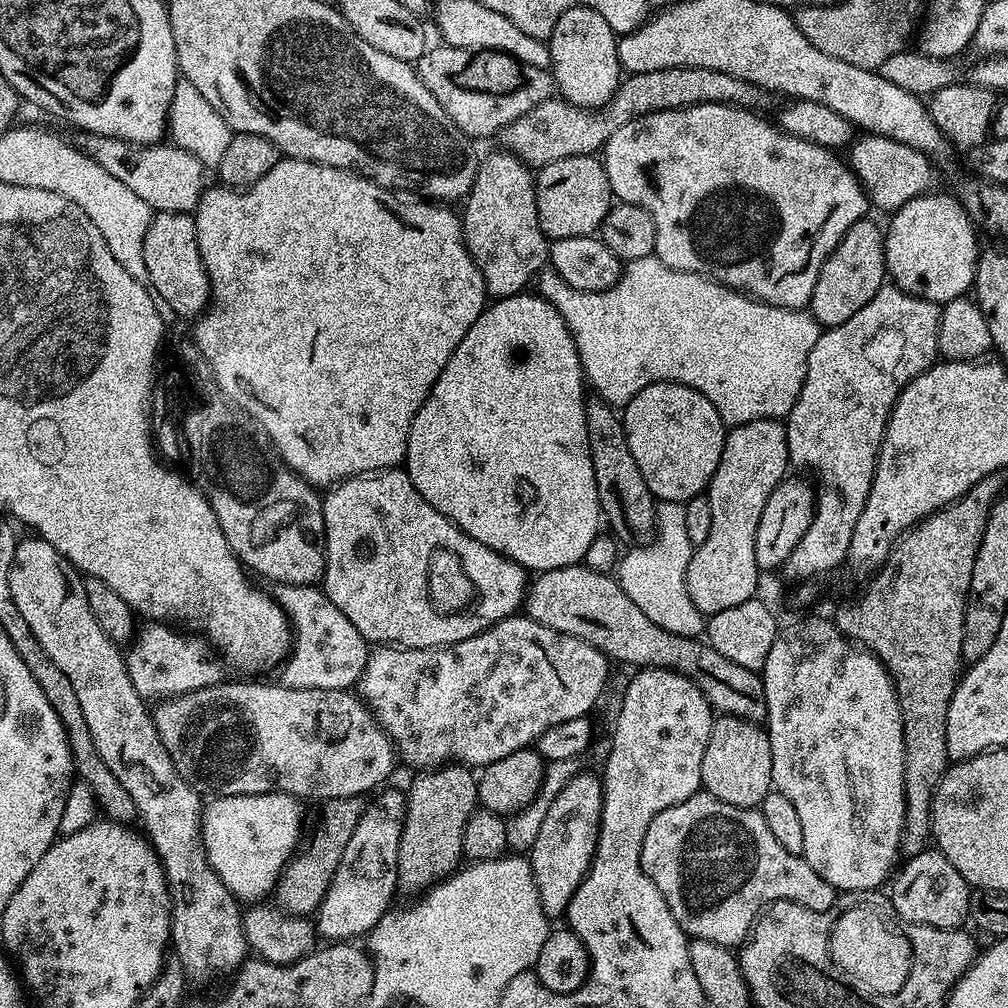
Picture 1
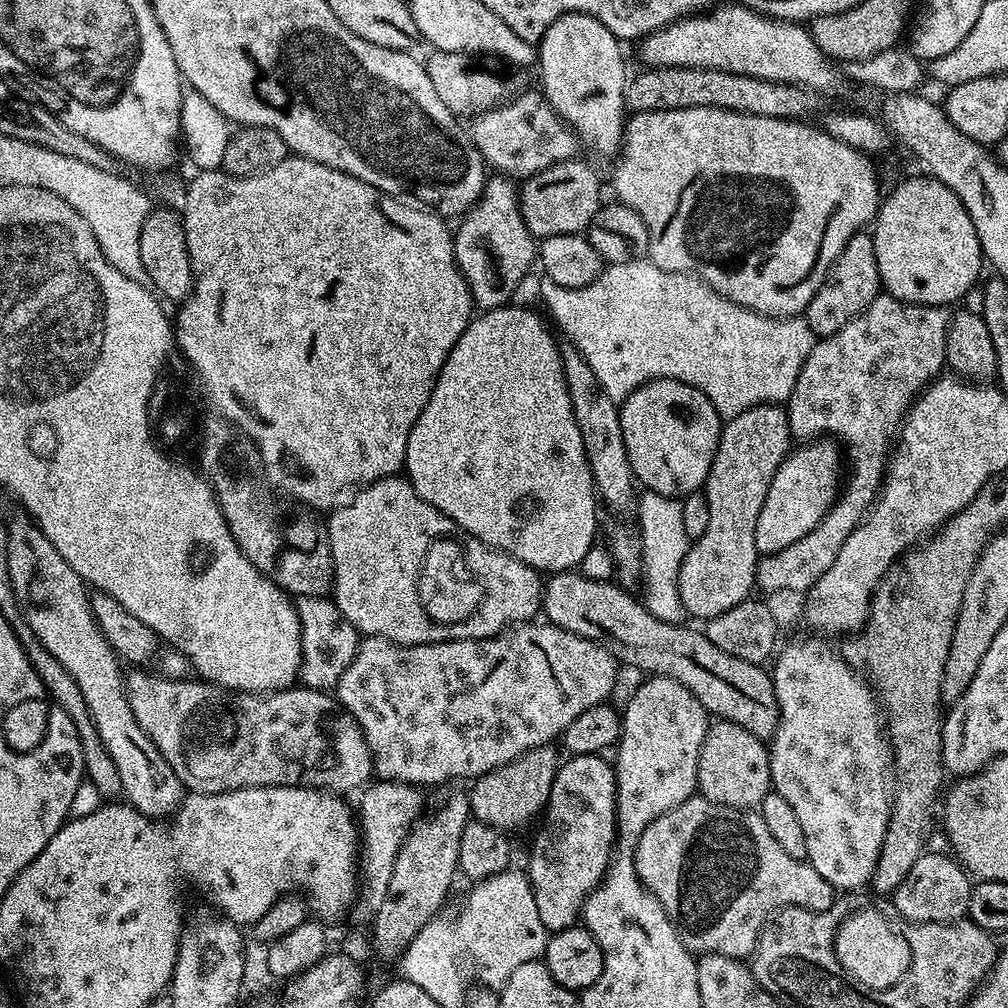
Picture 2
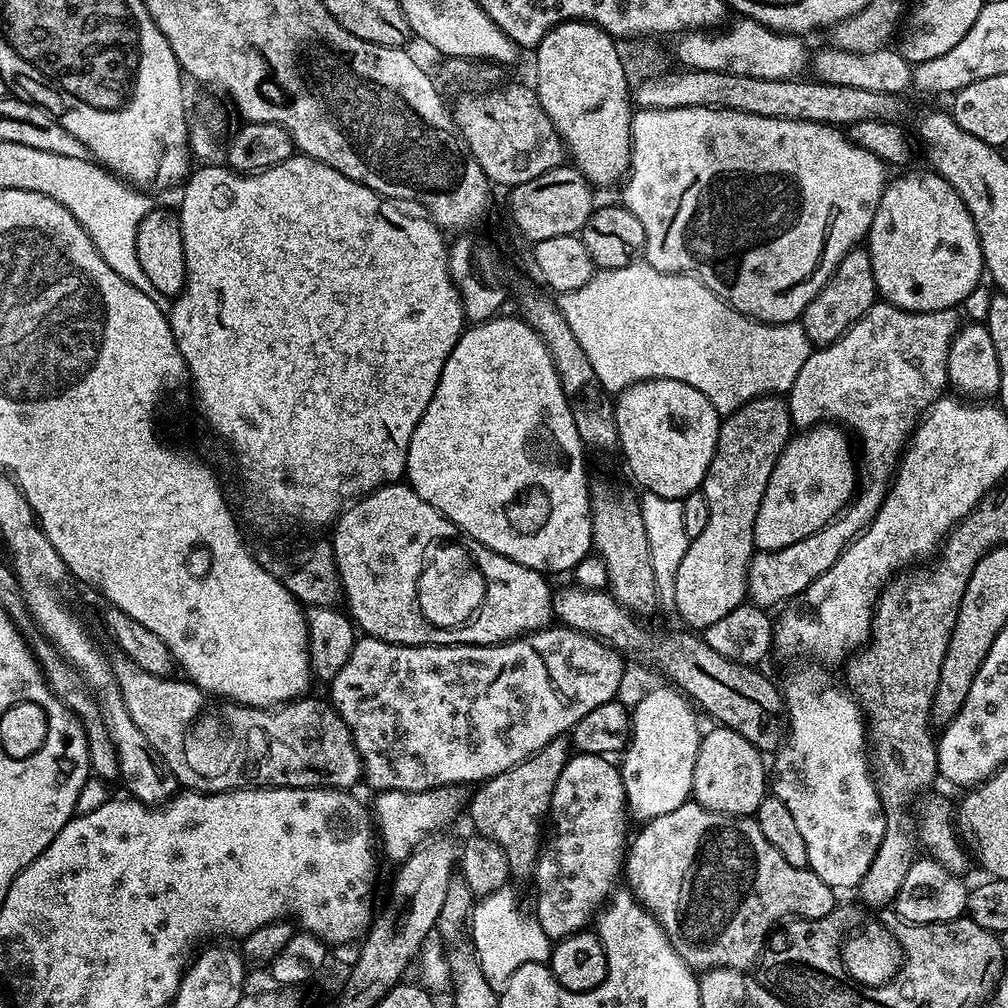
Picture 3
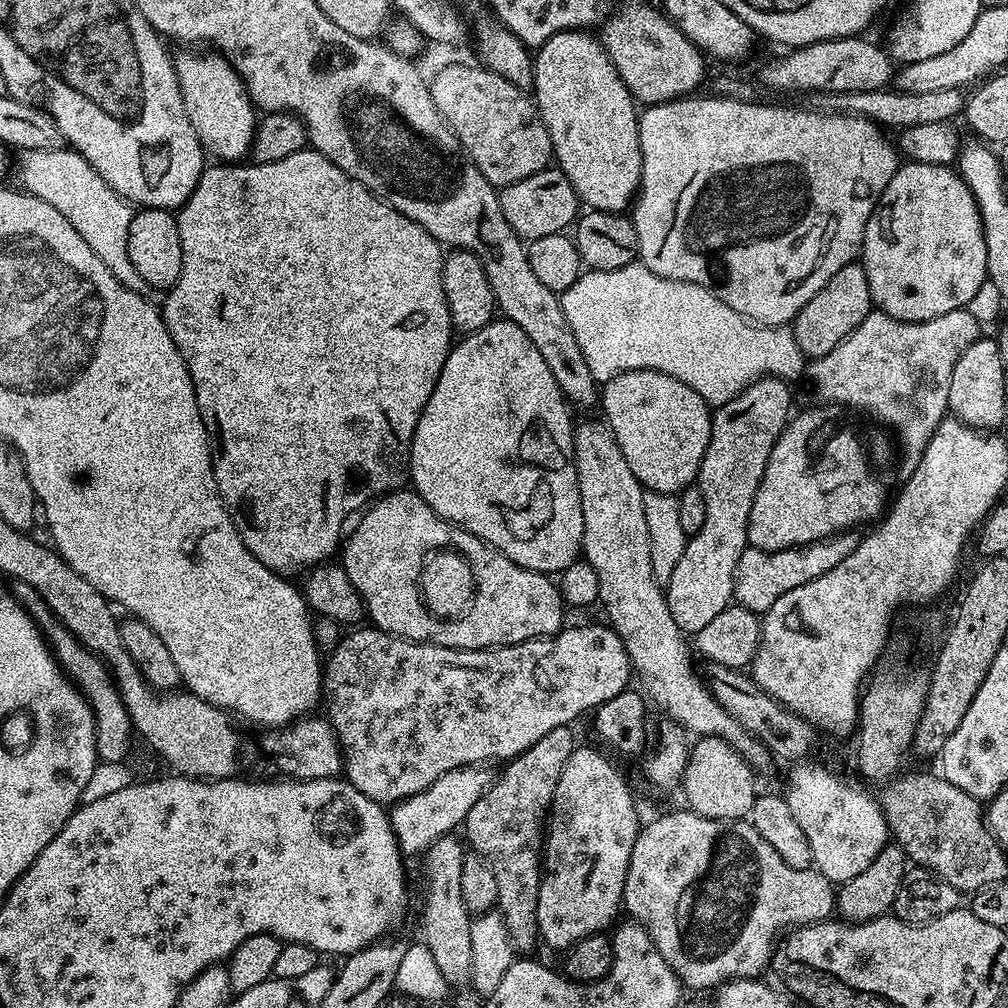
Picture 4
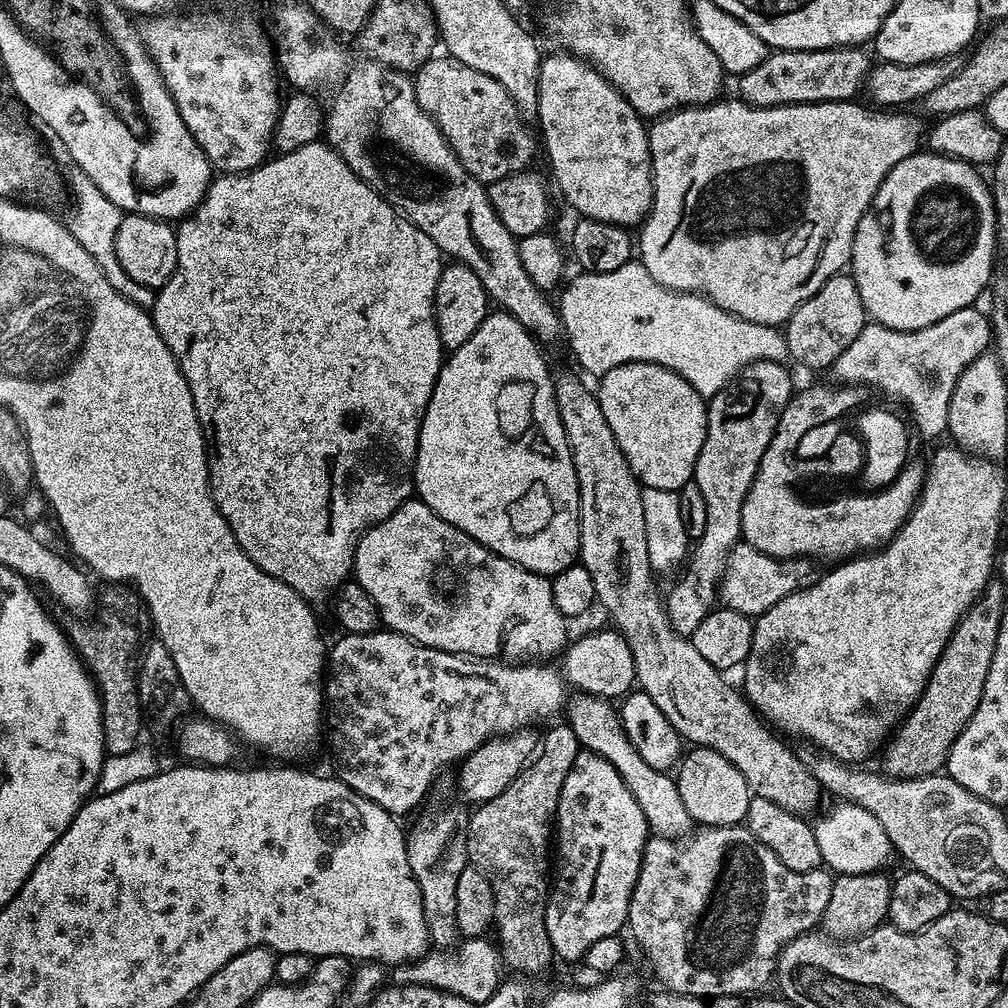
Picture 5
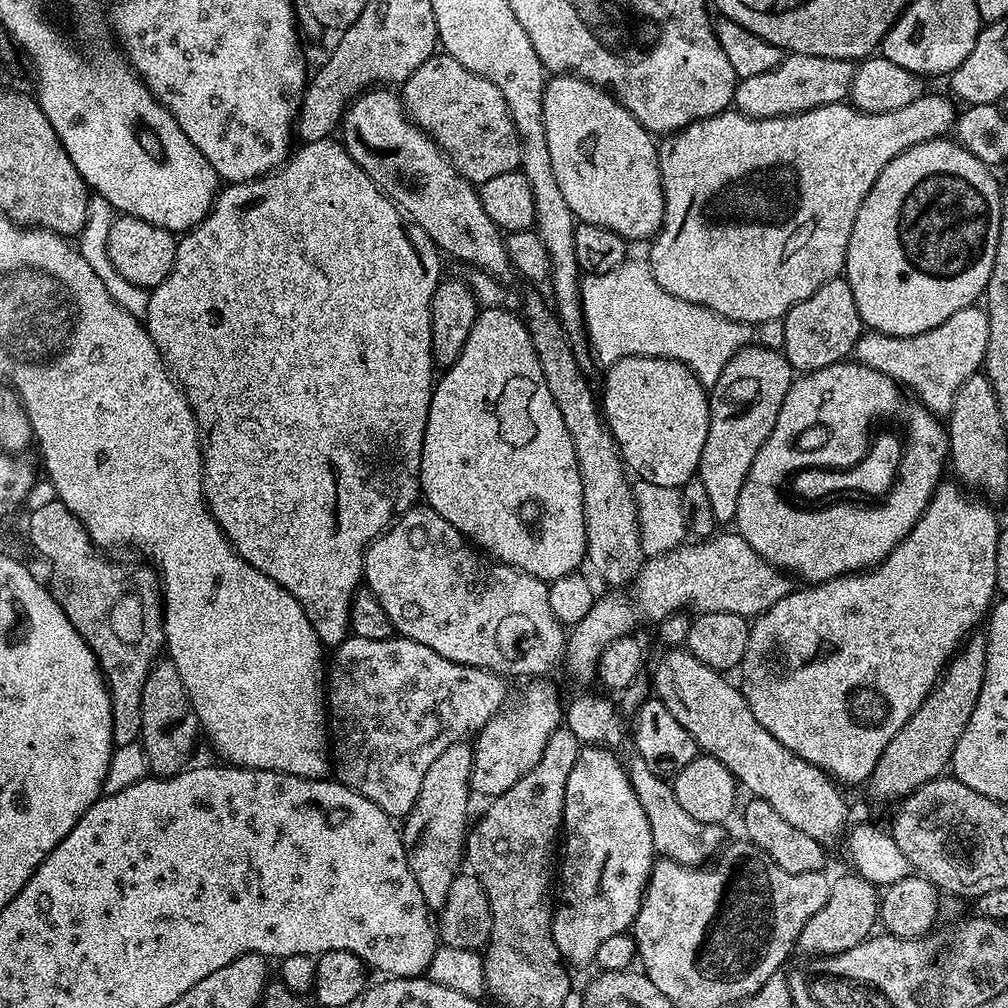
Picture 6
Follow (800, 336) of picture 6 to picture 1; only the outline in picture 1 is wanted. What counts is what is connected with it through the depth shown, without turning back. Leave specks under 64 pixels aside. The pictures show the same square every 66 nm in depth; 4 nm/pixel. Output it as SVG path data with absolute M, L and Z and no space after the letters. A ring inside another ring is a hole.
M865 218L854 222L846 234L834 246L834 250L822 262L822 270L818 274L818 282L814 282L810 311L814 319L819 322L821 329L842 326L846 318L854 318L874 294L884 287L886 283L886 269L884 266L884 233L885 229L880 228L872 221L872 218Z

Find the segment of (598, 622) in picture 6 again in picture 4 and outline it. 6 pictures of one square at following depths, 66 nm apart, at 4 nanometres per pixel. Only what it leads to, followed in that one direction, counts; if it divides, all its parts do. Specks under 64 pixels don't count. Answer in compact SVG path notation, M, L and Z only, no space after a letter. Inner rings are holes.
M837 534L817 544L805 544L799 548L783 548L777 552L761 552L746 550L742 558L738 558L736 567L735 603L749 608L751 612L763 614L786 594L786 590L794 590L797 586L806 586L806 582L814 582L814 578L822 578L826 570L834 570L842 558L849 556L856 549L857 537L852 534Z

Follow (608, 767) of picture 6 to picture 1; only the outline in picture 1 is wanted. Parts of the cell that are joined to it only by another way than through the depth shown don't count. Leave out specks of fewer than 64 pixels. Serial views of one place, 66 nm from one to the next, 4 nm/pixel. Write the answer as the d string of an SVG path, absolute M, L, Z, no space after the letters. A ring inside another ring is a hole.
M577 771L557 797L550 802L546 818L539 827L538 836L534 838L530 849L532 873L534 882L538 886L538 898L542 902L542 910L550 918L564 916L568 910L568 903L584 881L588 867L598 846L600 833L600 811L604 801L604 785L601 777L592 772Z

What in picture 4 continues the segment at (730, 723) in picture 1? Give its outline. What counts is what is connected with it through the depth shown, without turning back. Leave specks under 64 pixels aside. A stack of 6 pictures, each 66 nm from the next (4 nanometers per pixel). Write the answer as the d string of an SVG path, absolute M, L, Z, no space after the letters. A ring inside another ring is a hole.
M701 736L688 749L682 789L693 812L715 820L743 820L751 813L758 795L752 765L728 741L716 736Z

